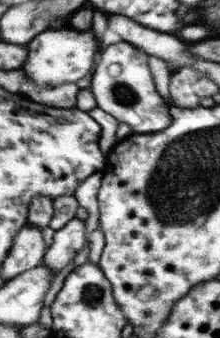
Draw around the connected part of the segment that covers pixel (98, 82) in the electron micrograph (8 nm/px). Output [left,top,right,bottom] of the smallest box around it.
[91,43,173,134]

